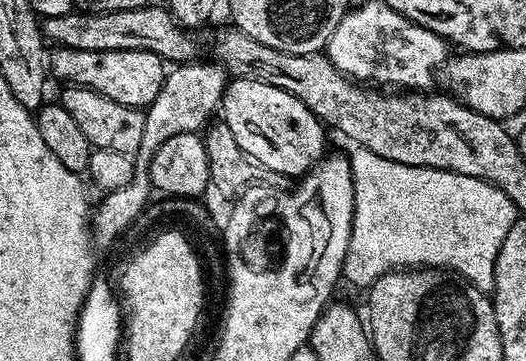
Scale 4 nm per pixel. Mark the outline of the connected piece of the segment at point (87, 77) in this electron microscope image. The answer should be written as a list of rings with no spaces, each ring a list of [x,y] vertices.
[[[57,47],[51,55],[51,71],[62,79],[62,84],[90,87],[111,97],[111,101],[119,101],[119,105],[144,109],[159,97],[167,67],[153,51],[88,51]]]

